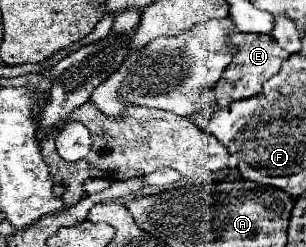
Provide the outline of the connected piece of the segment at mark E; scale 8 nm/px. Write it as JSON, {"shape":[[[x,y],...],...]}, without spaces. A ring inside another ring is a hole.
{"shape":[[[232,34],[232,44],[238,46],[238,50],[234,52],[234,60],[232,64],[224,70],[222,80],[218,82],[218,86],[214,88],[214,96],[216,96],[216,104],[218,108],[226,108],[236,100],[244,100],[244,98],[252,98],[262,90],[262,84],[272,78],[282,62],[290,56],[286,54],[286,50],[282,50],[270,36],[260,36],[260,34]]]}

